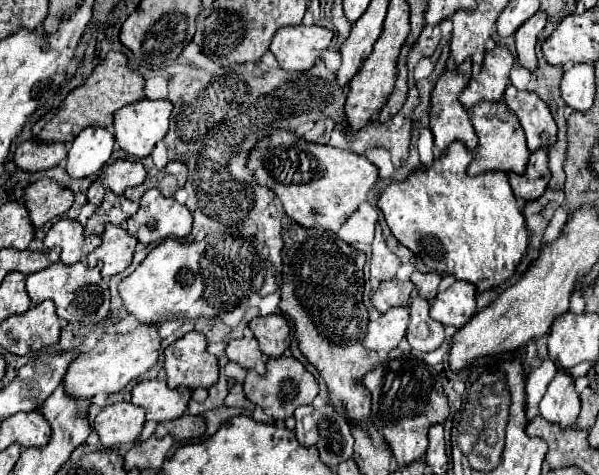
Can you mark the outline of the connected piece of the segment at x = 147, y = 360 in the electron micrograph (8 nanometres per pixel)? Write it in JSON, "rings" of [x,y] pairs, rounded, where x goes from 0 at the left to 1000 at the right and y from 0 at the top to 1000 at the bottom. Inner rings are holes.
{"rings":[[[232,682],[225,695],[212,703],[172,703],[172,712],[152,733],[135,741],[119,766],[105,796],[109,821],[119,825],[125,838],[155,838],[165,825],[199,825],[219,800],[242,787],[249,775],[259,771],[265,754],[269,707],[262,682]]]}

